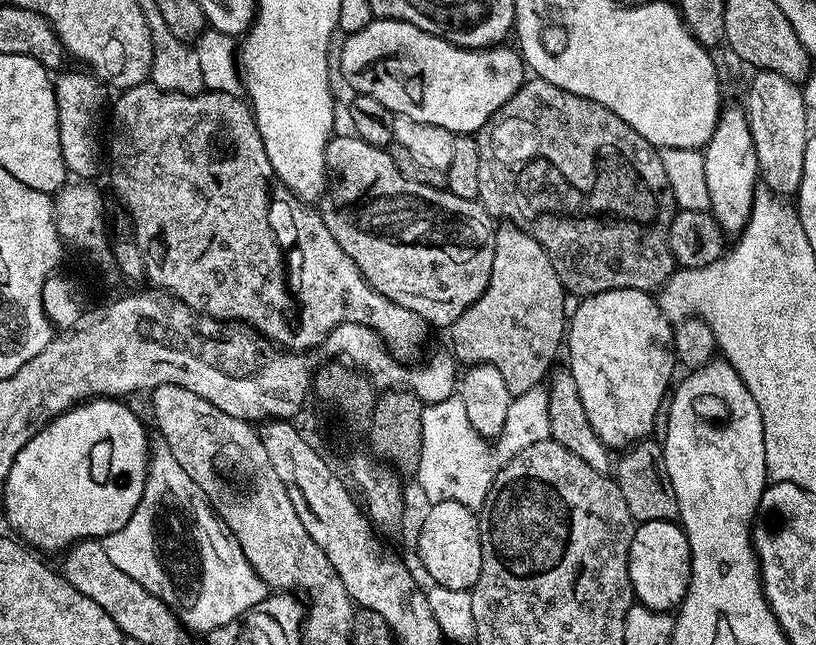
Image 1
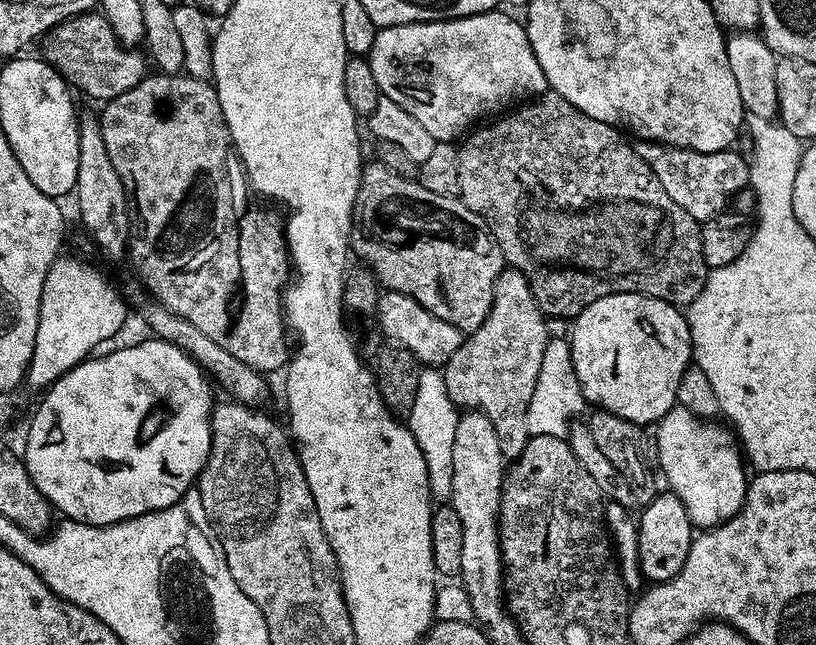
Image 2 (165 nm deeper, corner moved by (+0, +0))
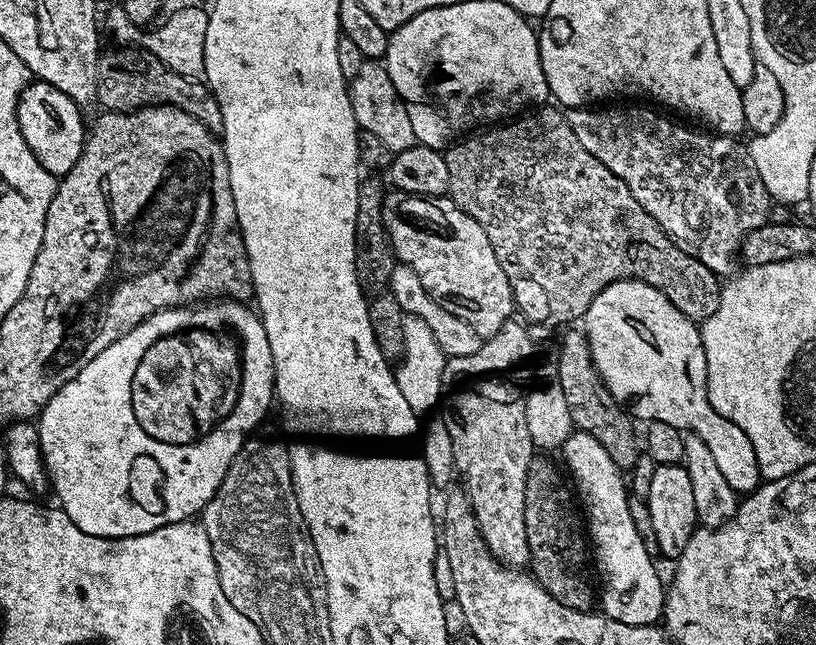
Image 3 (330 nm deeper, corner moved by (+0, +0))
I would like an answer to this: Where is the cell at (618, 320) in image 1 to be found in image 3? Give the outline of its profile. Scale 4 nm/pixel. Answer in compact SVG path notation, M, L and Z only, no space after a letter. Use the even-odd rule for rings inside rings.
M619 280L606 286L606 290L602 290L594 302L590 302L590 310L586 310L582 318L582 331L588 337L594 367L602 382L606 382L610 394L614 394L629 416L643 422L666 422L666 426L687 430L702 438L710 448L719 471L737 494L753 492L762 483L758 458L754 458L750 438L746 438L746 433L734 426L734 422L722 418L722 414L710 406L706 350L702 346L697 321L686 318L686 314L682 314L682 310L675 308L664 295L654 290L654 286L641 280Z

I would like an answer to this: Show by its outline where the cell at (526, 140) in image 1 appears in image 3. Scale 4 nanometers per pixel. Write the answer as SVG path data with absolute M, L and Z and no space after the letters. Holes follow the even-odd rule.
M544 106L531 114L521 115L511 122L504 122L499 126L488 126L475 134L465 135L463 138L457 139L444 152L446 170L450 170L448 196L466 214L470 214L470 218L474 218L474 222L478 222L478 226L482 226L482 230L486 230L486 238L490 238L490 242L494 246L494 254L498 254L498 262L502 266L502 270L506 270L506 278L510 282L512 291L512 302L518 309L519 315L529 325L545 324L548 328L556 328L559 324L572 326L583 318L586 310L590 310L590 302L594 302L594 298L598 298L598 294L602 290L606 290L606 286L619 280L641 280L654 286L654 290L658 290L664 295L675 308L682 310L682 314L686 314L686 318L697 322L710 318L710 314L714 314L714 310L718 310L722 287L721 277L714 275L706 266L702 266L702 262L698 262L698 258L683 252L666 235L662 226L658 226L658 222L654 222L654 218L650 218L650 214L646 214L646 210L642 210L642 206L638 206L638 198L634 198L634 194L630 194L630 186L626 186L626 182L622 182L622 178L618 178L618 174L610 174L610 170L606 170L606 166L602 166L602 162L598 162L598 158L594 158L594 154L590 154L590 150L586 150L586 146L582 146L582 142L578 142L574 130L570 130L567 115L555 107L552 107L553 109L548 107Z

